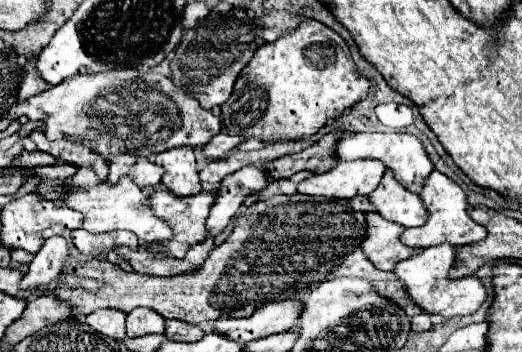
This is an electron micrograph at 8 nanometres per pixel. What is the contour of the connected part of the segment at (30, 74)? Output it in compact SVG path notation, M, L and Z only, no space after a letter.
M34 53L34 55L26 61L26 65L24 65L24 69L26 69L26 79L22 81L22 87L20 87L20 93L18 93L20 99L28 99L28 97L44 91L46 87L50 87L50 85L46 85L46 83L40 79L40 75L38 75L36 69L34 69L34 67L36 67L36 57L38 57L38 53Z

